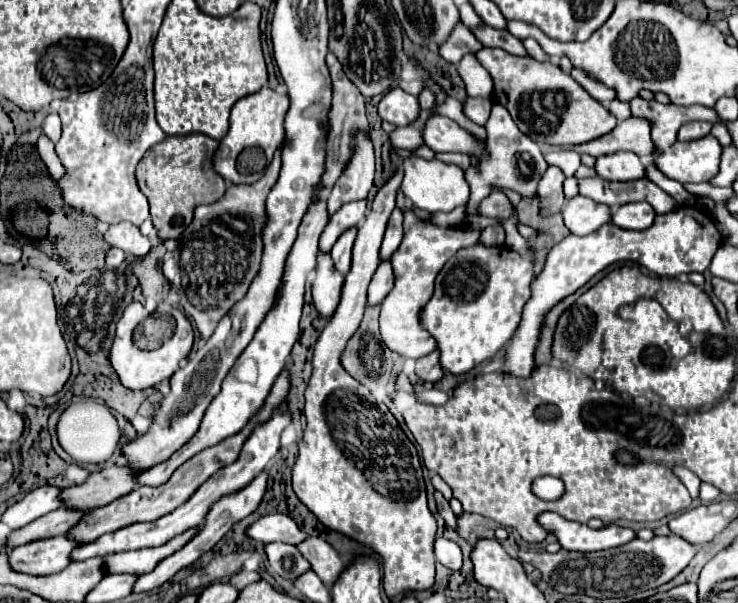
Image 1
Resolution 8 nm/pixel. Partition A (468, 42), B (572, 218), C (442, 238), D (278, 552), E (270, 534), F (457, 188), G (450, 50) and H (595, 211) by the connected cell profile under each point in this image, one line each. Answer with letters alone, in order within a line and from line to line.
A G
B H
C
D
E
F

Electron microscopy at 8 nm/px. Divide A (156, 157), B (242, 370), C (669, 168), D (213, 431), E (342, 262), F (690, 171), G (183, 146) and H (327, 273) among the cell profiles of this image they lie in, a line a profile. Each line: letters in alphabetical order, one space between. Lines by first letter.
A G
B D
C F
E
H

